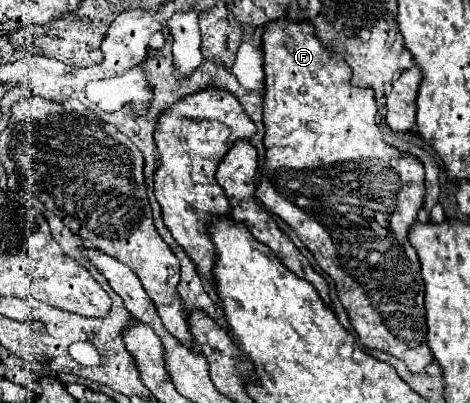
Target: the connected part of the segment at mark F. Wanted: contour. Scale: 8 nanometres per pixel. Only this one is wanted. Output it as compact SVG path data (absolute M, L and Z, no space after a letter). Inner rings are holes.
M278 19L270 23L264 31L264 75L266 75L266 93L264 93L264 127L266 127L266 137L264 137L264 147L266 147L266 159L264 159L264 169L260 173L260 181L256 187L256 199L274 215L278 215L296 235L298 239L306 245L306 249L314 255L316 263L324 273L332 277L336 283L338 299L346 307L350 323L354 331L360 337L360 343L368 349L380 349L386 351L400 361L406 363L406 367L412 373L422 373L428 363L432 363L432 353L426 345L426 311L424 311L424 281L420 275L420 261L416 257L416 251L412 245L408 245L408 229L418 217L418 211L424 205L424 167L420 161L416 161L412 155L406 155L382 141L382 133L374 121L376 115L376 101L374 93L370 87L360 89L350 85L350 67L344 63L342 57L332 55L324 49L324 45L318 41L314 35L314 27L308 21L302 23L292 23L286 19ZM346 161L376 161L374 165L340 165Z

